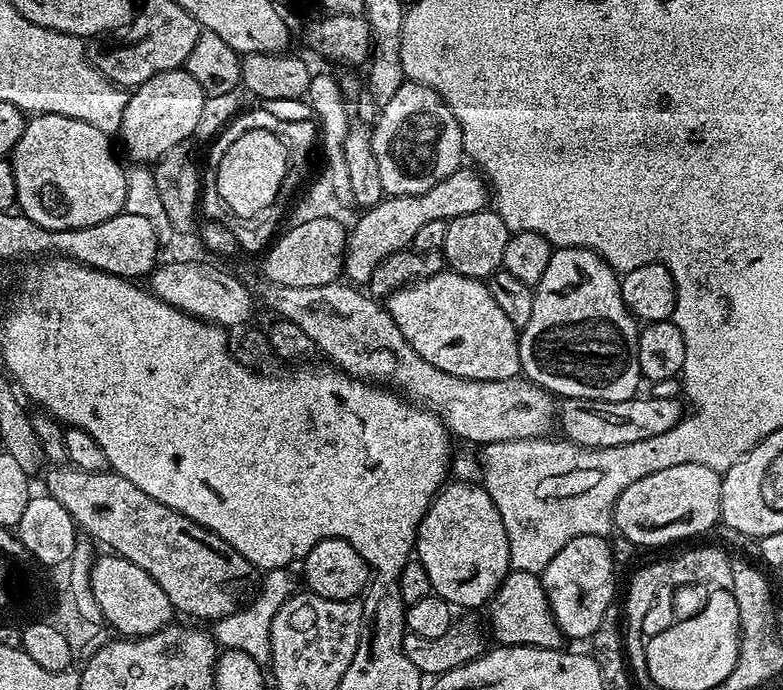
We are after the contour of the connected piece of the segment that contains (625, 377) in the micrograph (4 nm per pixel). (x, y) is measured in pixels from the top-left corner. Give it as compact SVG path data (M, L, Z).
M558 248L553 251L550 258L550 266L546 266L546 274L542 274L540 281L534 286L532 293L533 312L530 314L530 322L526 322L524 328L519 329L520 341L520 370L527 379L540 388L545 388L557 398L564 400L601 400L602 402L622 402L630 400L637 395L639 384L642 384L640 367L638 366L638 338L640 328L638 321L628 307L622 302L622 290L620 289L620 276L609 266L596 252L588 248Z

